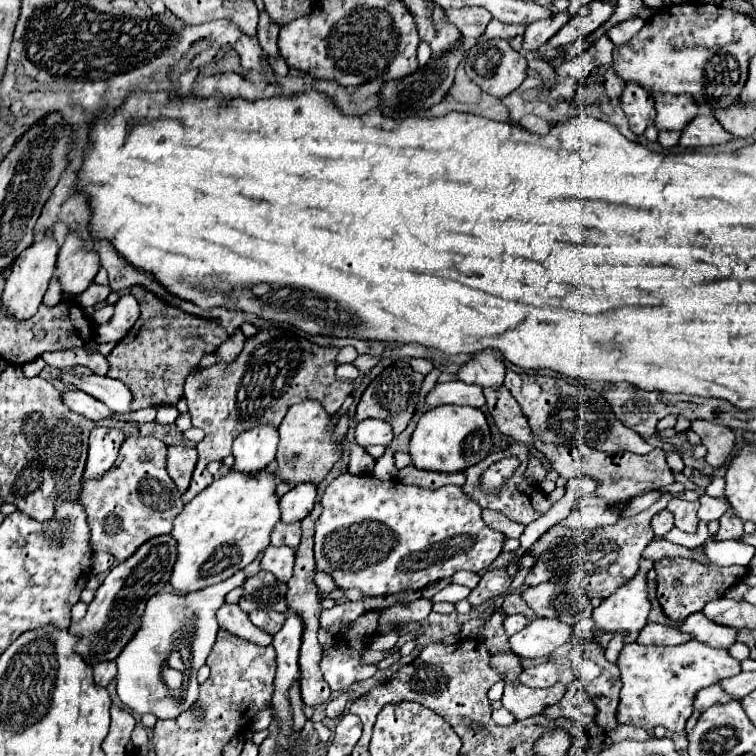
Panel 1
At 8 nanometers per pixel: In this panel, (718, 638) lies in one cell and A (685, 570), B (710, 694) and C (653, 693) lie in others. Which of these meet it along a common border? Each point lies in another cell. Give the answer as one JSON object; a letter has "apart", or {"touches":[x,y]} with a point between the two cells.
{"A":{"touches":[689,614]},"B":"apart","C":{"touches":[709,645]}}

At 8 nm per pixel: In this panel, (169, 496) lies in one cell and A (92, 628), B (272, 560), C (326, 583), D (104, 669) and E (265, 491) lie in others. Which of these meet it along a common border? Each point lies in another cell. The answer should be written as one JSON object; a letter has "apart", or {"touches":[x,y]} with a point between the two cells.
{"A":{"touches":[141,544]},"B":"apart","C":"apart","D":"apart","E":{"touches":[175,517]}}

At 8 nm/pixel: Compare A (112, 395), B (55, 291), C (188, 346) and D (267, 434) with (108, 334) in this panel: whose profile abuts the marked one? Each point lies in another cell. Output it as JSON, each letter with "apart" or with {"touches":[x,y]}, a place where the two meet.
{"A":"apart","B":"apart","C":{"touches":[137,318]},"D":"apart"}

